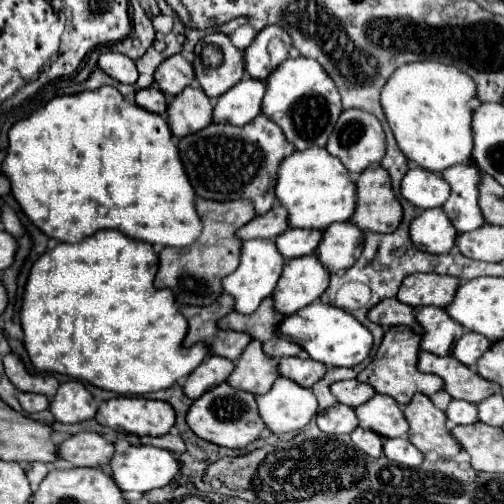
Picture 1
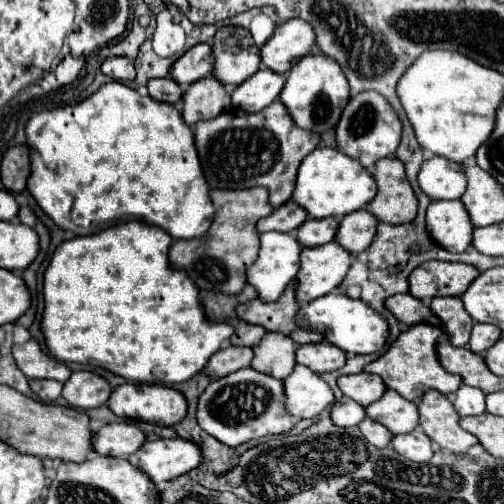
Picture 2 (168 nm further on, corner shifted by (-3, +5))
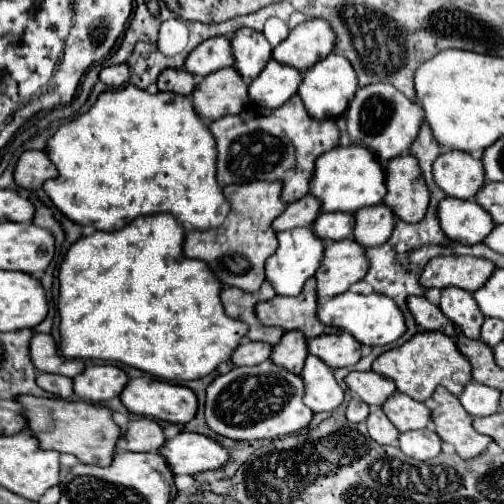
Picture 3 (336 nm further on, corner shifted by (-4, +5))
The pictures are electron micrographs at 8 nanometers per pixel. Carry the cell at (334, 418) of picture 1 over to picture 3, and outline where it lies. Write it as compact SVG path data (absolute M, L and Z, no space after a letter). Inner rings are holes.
M354 397L346 407L346 419L352 423L360 423L366 417L368 417L368 405L364 401L360 401L358 397Z

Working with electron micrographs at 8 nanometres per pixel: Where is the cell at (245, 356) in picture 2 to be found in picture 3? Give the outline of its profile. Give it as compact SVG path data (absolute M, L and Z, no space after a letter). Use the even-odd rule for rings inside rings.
M242 341L232 355L234 365L258 365L266 361L272 353L272 347L262 341Z

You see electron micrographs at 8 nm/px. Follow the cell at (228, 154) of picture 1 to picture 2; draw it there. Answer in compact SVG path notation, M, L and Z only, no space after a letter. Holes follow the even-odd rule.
M275 101L259 113L245 113L239 109L225 111L211 121L199 121L195 127L195 147L209 187L213 189L251 189L267 187L269 203L283 205L295 183L299 163L319 145L319 137L299 131L285 107Z

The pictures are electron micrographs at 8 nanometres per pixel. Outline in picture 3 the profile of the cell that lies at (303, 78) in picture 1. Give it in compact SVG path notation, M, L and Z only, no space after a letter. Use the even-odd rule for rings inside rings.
M332 53L314 67L310 67L308 71L304 71L298 95L302 97L304 107L312 117L326 119L326 117L340 117L348 109L348 103L354 99L356 89L358 89L358 79L354 67L344 55Z

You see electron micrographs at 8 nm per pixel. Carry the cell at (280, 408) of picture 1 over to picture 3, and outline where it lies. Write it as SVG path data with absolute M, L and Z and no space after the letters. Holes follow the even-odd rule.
M308 355L300 375L304 375L308 383L304 403L312 407L312 411L332 411L344 401L344 389L336 383L334 373L322 359Z

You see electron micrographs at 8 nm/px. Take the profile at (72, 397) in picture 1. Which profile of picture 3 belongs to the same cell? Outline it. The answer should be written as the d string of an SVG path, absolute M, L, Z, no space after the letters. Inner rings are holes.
M92 365L74 377L74 393L90 403L118 397L128 383L128 375L116 365Z

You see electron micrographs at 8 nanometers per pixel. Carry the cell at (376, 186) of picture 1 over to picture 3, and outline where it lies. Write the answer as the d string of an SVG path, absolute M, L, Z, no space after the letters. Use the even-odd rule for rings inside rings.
M414 155L390 159L386 167L386 185L388 193L384 203L398 219L406 223L418 223L424 219L430 203L430 191Z

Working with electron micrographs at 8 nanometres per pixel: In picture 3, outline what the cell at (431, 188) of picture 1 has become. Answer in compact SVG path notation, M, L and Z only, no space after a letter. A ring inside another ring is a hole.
M446 151L434 163L434 179L440 189L458 199L474 199L484 185L484 165L464 151Z

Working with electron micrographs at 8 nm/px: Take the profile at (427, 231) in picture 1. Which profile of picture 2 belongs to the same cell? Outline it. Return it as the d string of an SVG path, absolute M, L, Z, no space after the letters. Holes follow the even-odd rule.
M459 199L431 201L427 207L427 231L447 251L461 253L471 243L471 221Z

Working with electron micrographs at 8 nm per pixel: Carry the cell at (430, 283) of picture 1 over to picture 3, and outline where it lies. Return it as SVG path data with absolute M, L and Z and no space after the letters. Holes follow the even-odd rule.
M470 255L434 257L428 261L420 277L422 279L420 283L424 283L426 289L430 287L444 289L454 285L474 293L488 281L494 269L496 269L494 263L480 257L470 257Z

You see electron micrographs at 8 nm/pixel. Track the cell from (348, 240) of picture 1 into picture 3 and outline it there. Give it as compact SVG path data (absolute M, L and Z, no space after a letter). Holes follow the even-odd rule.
M384 203L364 207L356 213L354 239L364 247L382 245L392 235L394 225L396 225L396 217L392 211L388 211Z

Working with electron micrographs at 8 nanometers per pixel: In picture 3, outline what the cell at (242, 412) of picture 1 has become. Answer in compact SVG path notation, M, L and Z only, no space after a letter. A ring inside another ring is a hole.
M264 361L254 367L234 367L226 375L218 375L206 389L206 423L208 427L224 437L234 441L248 441L248 439L276 439L282 435L296 433L306 429L314 417L314 411L302 403L304 397L304 379L286 371L284 367Z

